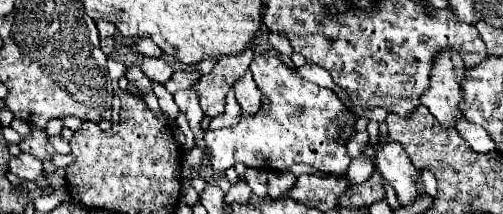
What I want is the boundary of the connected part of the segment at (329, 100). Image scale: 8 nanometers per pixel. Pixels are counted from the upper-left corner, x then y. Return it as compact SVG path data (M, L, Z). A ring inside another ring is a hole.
M259 54L253 58L249 68L259 90L271 100L271 108L267 114L243 114L241 122L233 128L207 130L203 140L209 150L211 168L215 172L225 172L237 162L243 162L251 168L287 170L293 164L309 164L325 174L345 176L351 158L345 146L337 144L333 138L337 134L337 128L353 124L353 116L337 98L337 94L329 88L321 88L313 82L303 80L297 70L287 68L277 56ZM337 110L345 110L345 116Z

